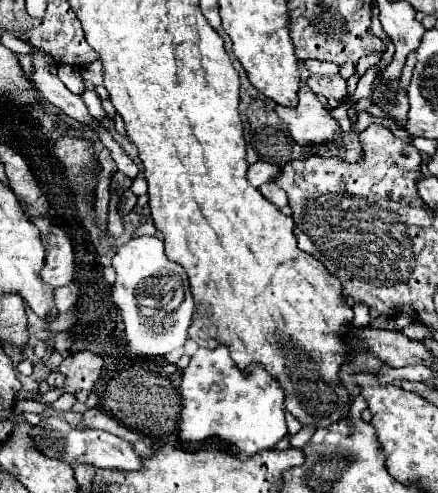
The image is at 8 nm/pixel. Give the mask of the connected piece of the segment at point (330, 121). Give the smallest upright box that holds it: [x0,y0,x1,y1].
[276,87,340,145]

